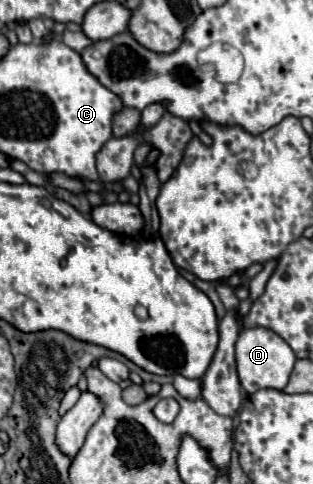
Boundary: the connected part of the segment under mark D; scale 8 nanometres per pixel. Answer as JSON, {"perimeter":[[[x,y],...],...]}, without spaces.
{"perimeter":[[[265,327],[241,329],[235,347],[237,347],[235,349],[237,351],[237,373],[239,373],[239,381],[241,381],[241,387],[245,389],[245,393],[253,395],[261,389],[281,391],[287,385],[297,359],[293,355],[291,347],[279,335],[275,335],[273,331],[269,331]]]}

